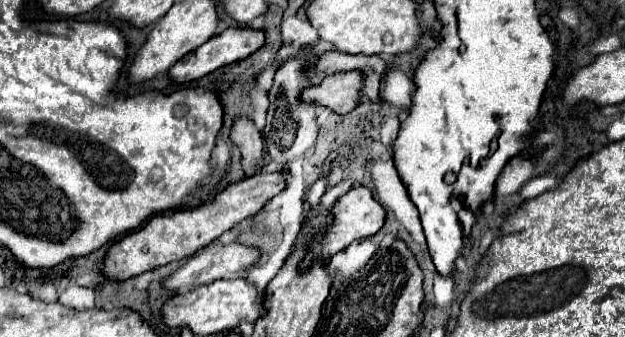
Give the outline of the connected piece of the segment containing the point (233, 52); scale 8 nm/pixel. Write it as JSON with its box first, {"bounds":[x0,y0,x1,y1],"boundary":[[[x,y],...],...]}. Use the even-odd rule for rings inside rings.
{"bounds":[170,27,264,83],"boundary":[[[230,27],[226,31],[222,31],[220,35],[214,35],[212,39],[208,39],[204,45],[200,45],[196,51],[188,53],[186,57],[182,57],[172,69],[170,69],[170,77],[176,83],[186,83],[186,81],[194,81],[200,79],[208,73],[212,73],[214,69],[246,59],[248,55],[252,55],[254,51],[258,51],[264,45],[264,31],[262,29],[252,29],[252,27]]]}

